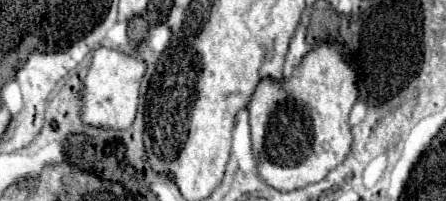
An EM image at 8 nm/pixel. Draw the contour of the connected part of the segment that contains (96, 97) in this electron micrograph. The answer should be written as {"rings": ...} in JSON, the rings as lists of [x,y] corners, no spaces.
{"rings":[[[105,47],[97,49],[93,53],[89,73],[81,83],[81,107],[79,107],[81,121],[89,127],[99,127],[105,131],[131,127],[139,103],[139,83],[143,75],[145,75],[143,61],[113,49],[105,49]]]}

